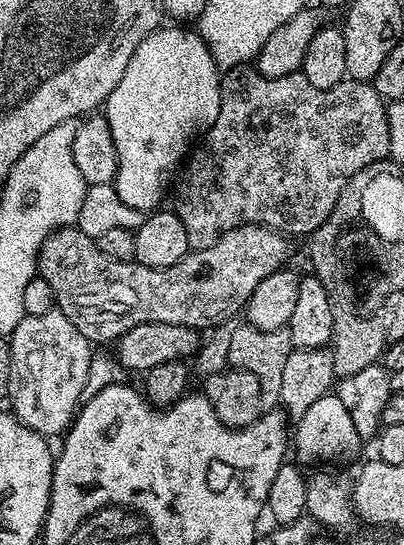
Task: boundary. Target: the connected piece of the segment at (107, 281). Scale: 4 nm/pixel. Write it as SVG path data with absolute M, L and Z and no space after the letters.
M64 226L62 230L54 230L41 244L37 274L49 283L49 288L53 288L56 307L62 314L69 316L69 320L73 320L73 328L77 328L81 336L85 336L92 344L111 344L129 332L129 328L137 328L137 324L160 322L210 328L221 320L236 317L246 307L249 296L253 296L253 288L257 288L265 276L288 265L291 246L287 242L290 241L284 235L269 226L238 226L221 235L209 248L191 250L181 260L177 260L177 264L169 264L169 268L149 268L134 260L109 260L109 256L97 248L95 239L75 226Z

